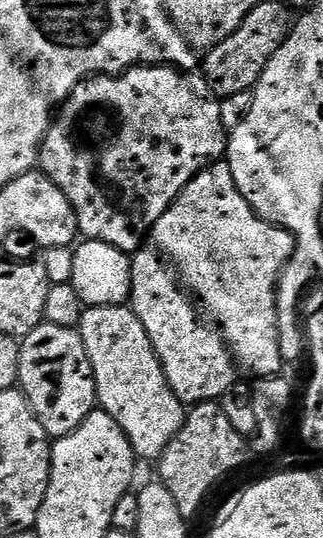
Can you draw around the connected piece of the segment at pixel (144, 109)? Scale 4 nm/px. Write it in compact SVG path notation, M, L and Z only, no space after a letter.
M137 66L116 76L86 78L69 93L69 97L56 111L53 124L41 145L39 170L57 185L59 192L63 192L63 196L67 196L77 217L77 228L82 239L111 244L125 254L132 255L141 249L141 243L145 241L149 231L160 221L163 212L171 208L171 204L180 196L183 188L187 188L187 184L191 184L195 176L202 174L213 163L222 161L226 157L227 131L221 119L221 102L206 93L204 89L196 90L185 78L188 77L172 66Z

